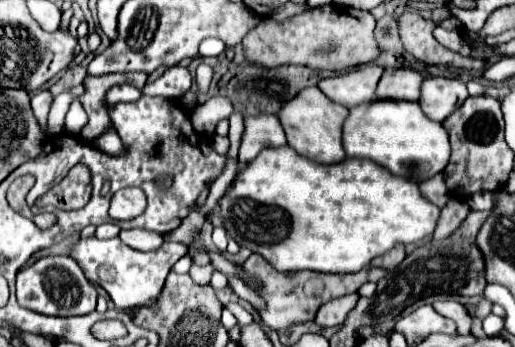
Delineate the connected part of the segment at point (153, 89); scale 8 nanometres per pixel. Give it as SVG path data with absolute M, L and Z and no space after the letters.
M170 67L162 77L152 83L146 83L144 95L162 95L162 97L182 97L192 85L192 75L186 67Z

